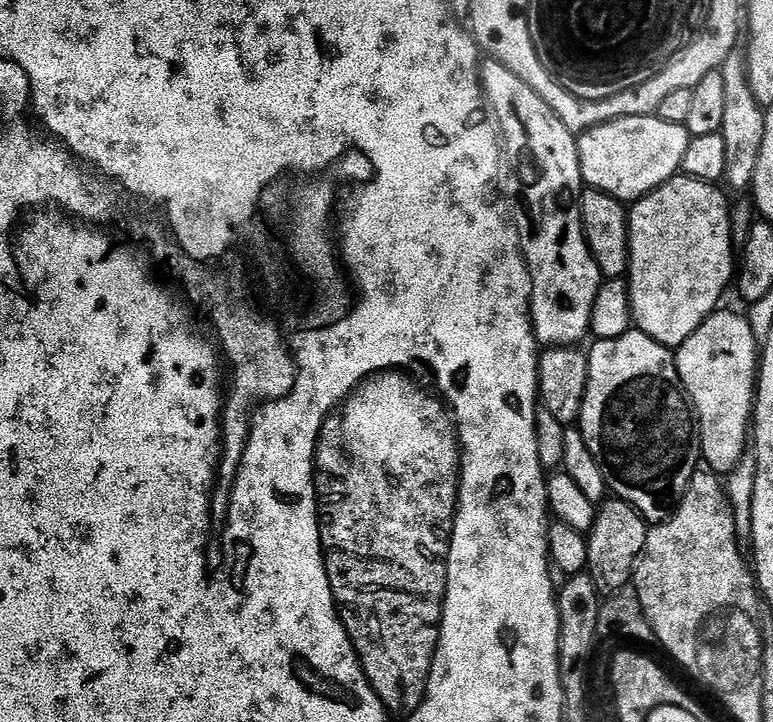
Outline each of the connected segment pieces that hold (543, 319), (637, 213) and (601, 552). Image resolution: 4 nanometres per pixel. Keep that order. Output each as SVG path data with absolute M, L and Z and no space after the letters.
M488 58L480 65L480 83L484 89L487 107L492 108L491 115L494 117L499 131L502 133L503 143L506 145L506 152L512 155L512 160L516 163L516 168L520 171L520 176L524 179L524 185L521 186L520 192L524 195L524 216L528 219L528 233L525 231L520 237L520 247L524 254L524 261L528 264L528 273L532 279L532 329L536 331L536 339L544 346L576 346L581 342L580 339L585 335L589 335L592 327L592 311L594 310L594 298L598 298L598 290L602 283L602 273L600 267L596 264L596 259L592 256L591 250L588 249L588 239L584 236L584 219L580 213L580 202L582 193L585 191L586 185L582 178L582 170L580 169L580 159L578 158L578 150L576 149L577 137L562 124L558 118L558 114L554 114L554 110L550 108L538 96L534 94L534 90L530 90L530 86L526 86L526 82L522 82L522 78L517 78L515 74L510 74L510 70L506 70L506 66L502 66L497 60Z
M677 174L671 180L667 180L661 188L655 188L653 192L649 192L648 195L635 201L628 214L628 270L626 279L630 302L632 303L632 323L639 331L644 332L650 338L654 338L666 348L675 350L680 347L682 342L686 342L686 338L690 338L690 334L694 334L694 330L698 330L698 326L702 326L705 318L721 307L720 299L723 298L728 283L731 280L733 283L734 280L734 256L732 260L734 245L732 242L730 200L727 200L718 189L719 187L716 184L707 184L705 180L696 180L693 176Z
M608 498L599 505L596 513L596 521L591 531L587 533L588 537L588 567L587 575L592 577L594 586L600 592L601 597L607 598L623 592L633 583L636 564L644 554L646 538L648 537L649 525L643 516L637 512L634 506L619 498Z

